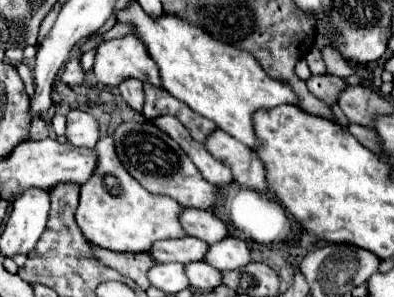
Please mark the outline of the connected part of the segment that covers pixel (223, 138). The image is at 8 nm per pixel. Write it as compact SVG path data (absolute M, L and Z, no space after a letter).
M215 130L207 142L205 148L223 164L227 164L233 170L235 184L241 188L251 188L251 190L267 190L267 178L265 178L265 166L257 152L251 148L243 146L237 138L229 136L223 130Z

